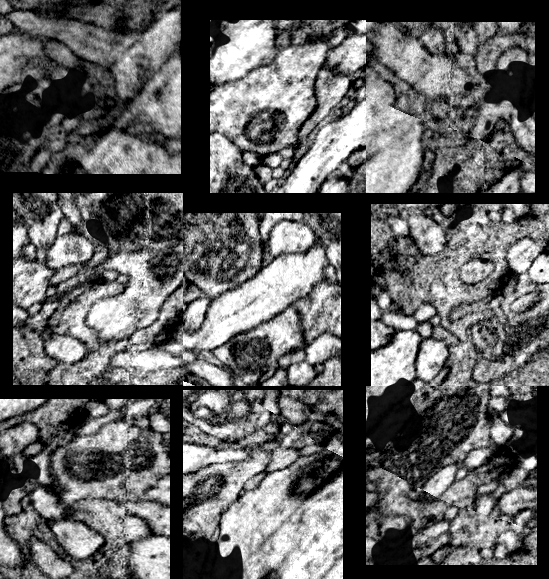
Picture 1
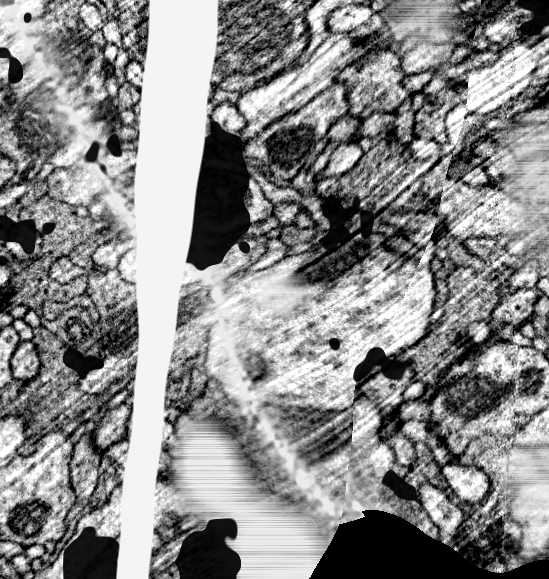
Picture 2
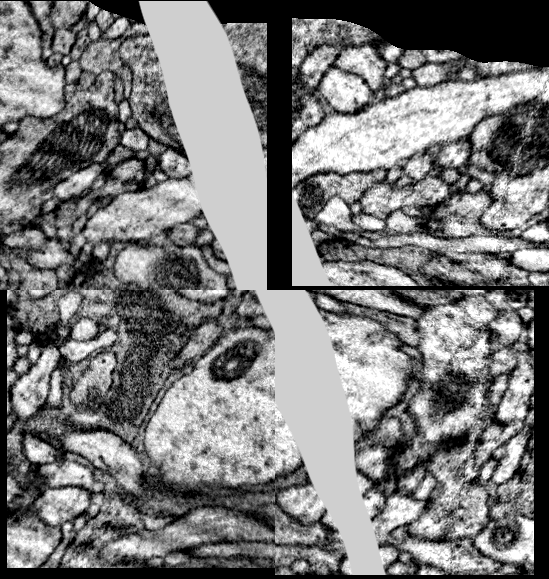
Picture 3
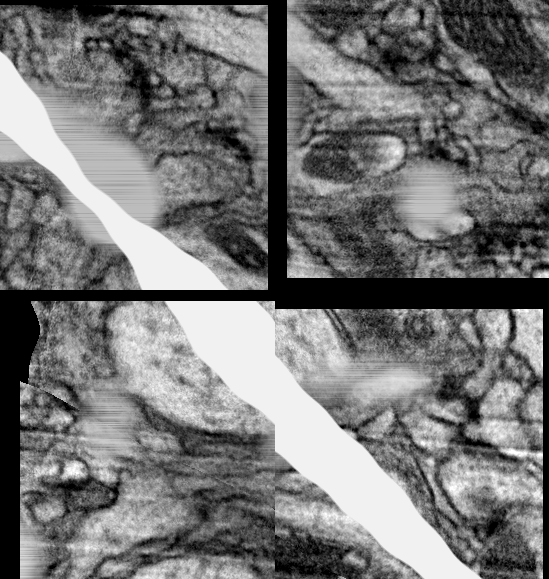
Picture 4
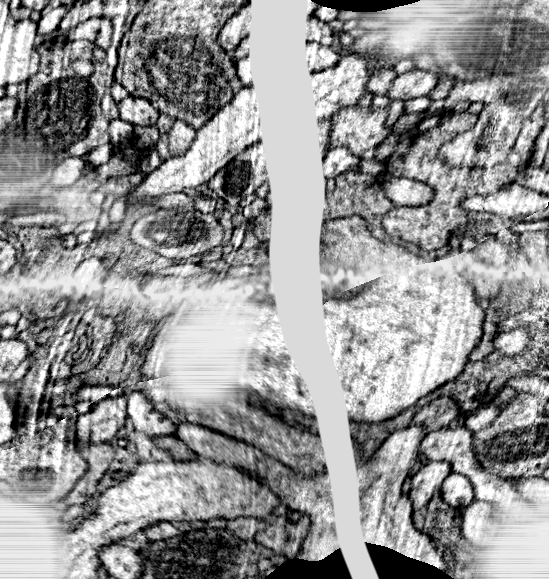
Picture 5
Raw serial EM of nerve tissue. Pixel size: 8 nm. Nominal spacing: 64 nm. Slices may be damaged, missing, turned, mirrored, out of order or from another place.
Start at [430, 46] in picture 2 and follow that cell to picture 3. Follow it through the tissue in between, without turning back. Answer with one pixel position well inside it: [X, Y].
[451, 156]

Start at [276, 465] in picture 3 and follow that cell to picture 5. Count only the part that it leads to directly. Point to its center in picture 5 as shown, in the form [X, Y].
[372, 332]

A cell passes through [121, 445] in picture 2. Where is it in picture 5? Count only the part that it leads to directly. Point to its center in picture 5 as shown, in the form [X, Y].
[175, 447]

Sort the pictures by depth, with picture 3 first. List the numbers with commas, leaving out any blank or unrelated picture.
3, 4, 5, 1, 2

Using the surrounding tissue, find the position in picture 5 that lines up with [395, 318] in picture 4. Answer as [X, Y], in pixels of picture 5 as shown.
[102, 336]

